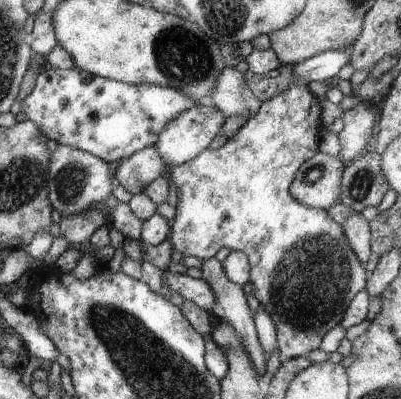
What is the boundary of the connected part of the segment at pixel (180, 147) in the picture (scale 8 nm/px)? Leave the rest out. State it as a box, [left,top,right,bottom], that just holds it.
[152,106,228,166]

